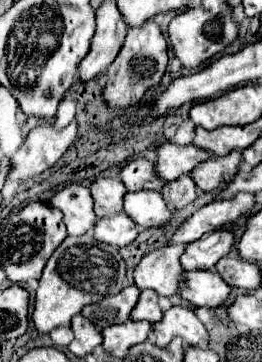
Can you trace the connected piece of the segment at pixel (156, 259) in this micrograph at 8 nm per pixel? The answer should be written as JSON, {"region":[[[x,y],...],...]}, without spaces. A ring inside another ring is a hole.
{"region":[[[164,246],[146,254],[134,268],[136,286],[150,288],[158,296],[172,296],[180,284],[180,256],[184,246]]]}

